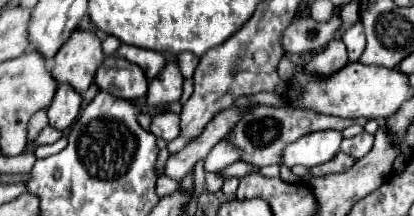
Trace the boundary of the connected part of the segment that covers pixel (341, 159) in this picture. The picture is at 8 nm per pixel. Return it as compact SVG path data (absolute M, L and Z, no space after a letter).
M337 152L331 160L327 160L325 164L319 164L319 166L313 166L313 168L305 168L305 166L295 166L293 172L297 176L305 176L305 174L311 174L311 176L325 176L325 174L333 174L333 172L343 172L347 168L351 168L351 164L355 164L355 160L351 156L345 156L343 152Z

